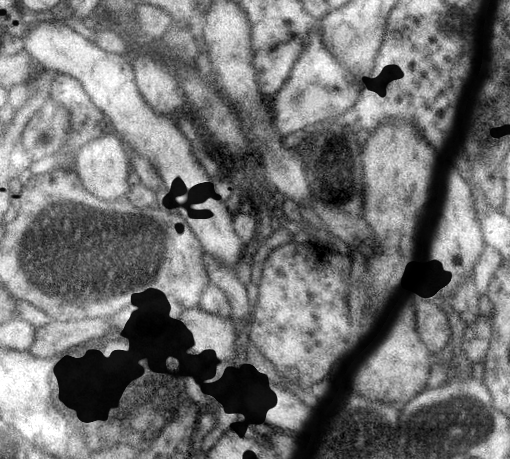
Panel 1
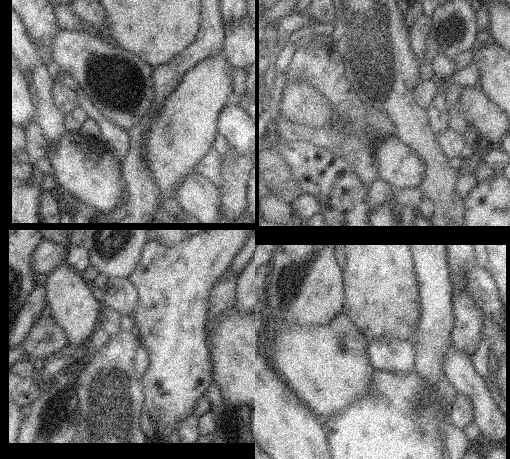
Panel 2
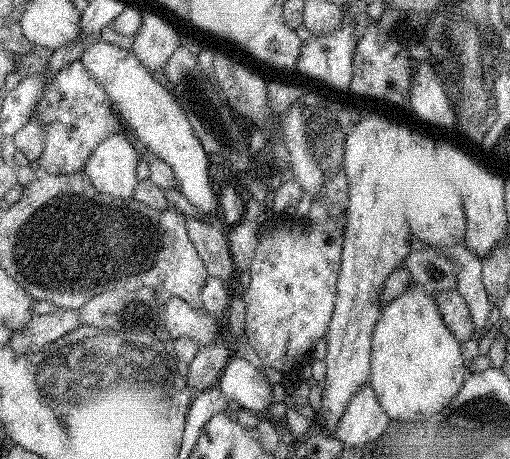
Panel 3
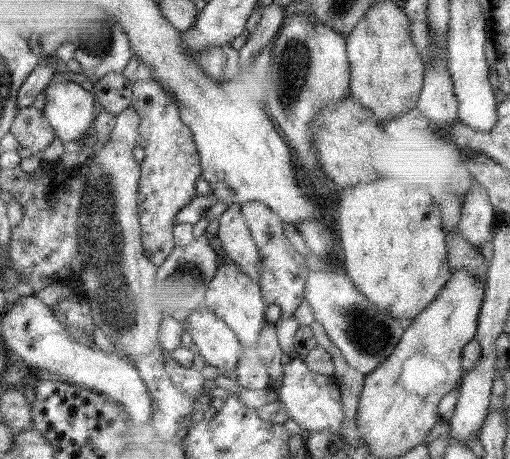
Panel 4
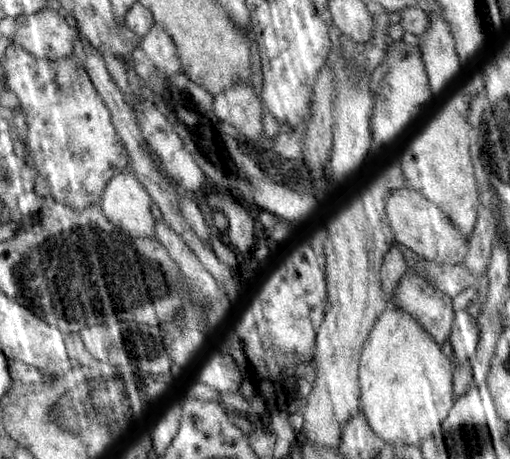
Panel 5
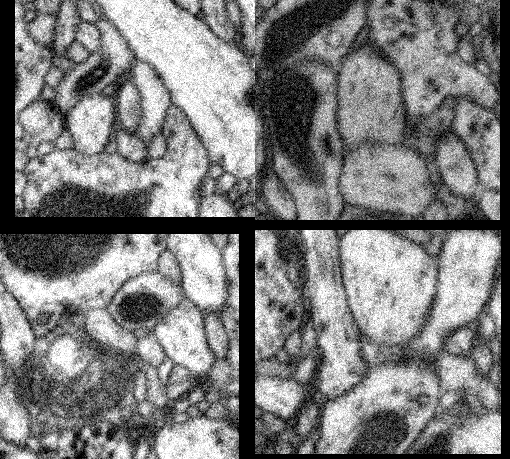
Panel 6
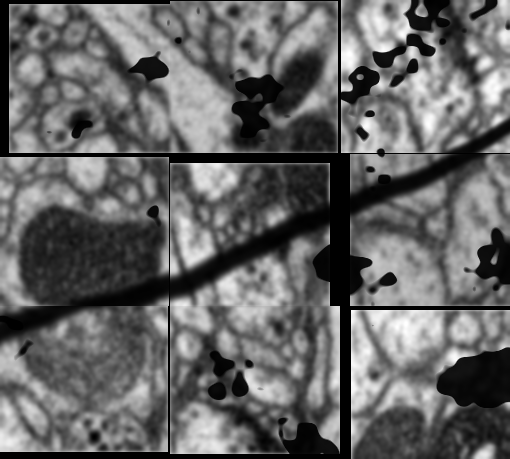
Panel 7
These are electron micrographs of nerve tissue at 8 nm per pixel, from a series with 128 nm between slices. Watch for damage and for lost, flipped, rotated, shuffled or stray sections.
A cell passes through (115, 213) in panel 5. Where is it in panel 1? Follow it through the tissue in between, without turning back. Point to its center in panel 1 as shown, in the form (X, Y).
(104, 164)

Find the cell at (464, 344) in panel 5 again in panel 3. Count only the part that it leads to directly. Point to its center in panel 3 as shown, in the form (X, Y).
(470, 284)

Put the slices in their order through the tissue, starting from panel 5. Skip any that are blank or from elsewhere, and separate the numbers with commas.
5, 3, 1, 7, 6, 4, 2

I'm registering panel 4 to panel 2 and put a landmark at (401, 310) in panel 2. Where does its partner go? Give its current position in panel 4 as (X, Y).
(406, 66)

